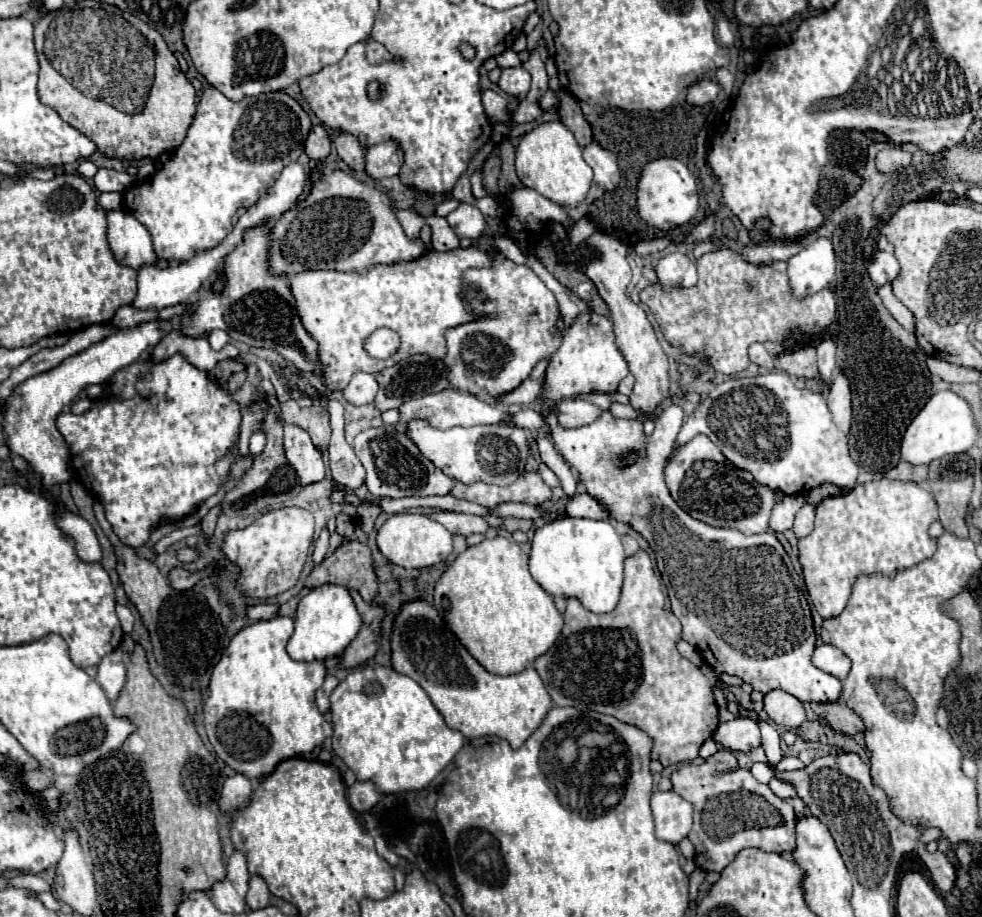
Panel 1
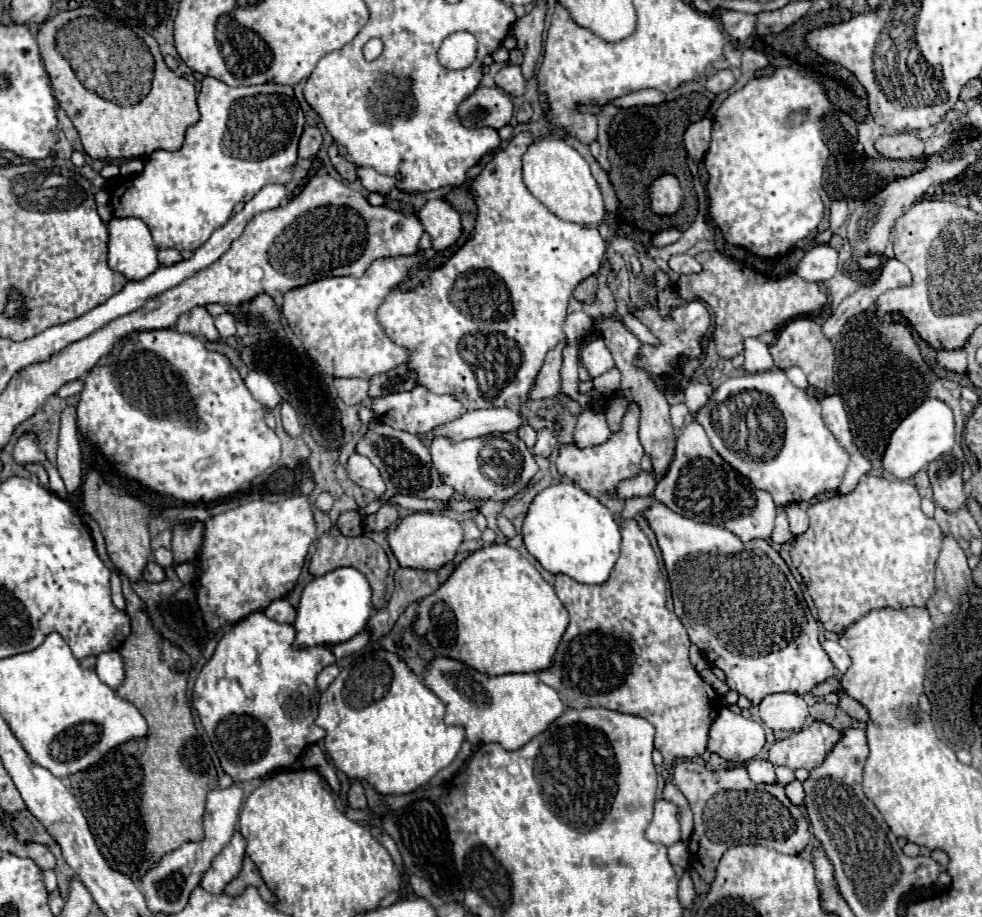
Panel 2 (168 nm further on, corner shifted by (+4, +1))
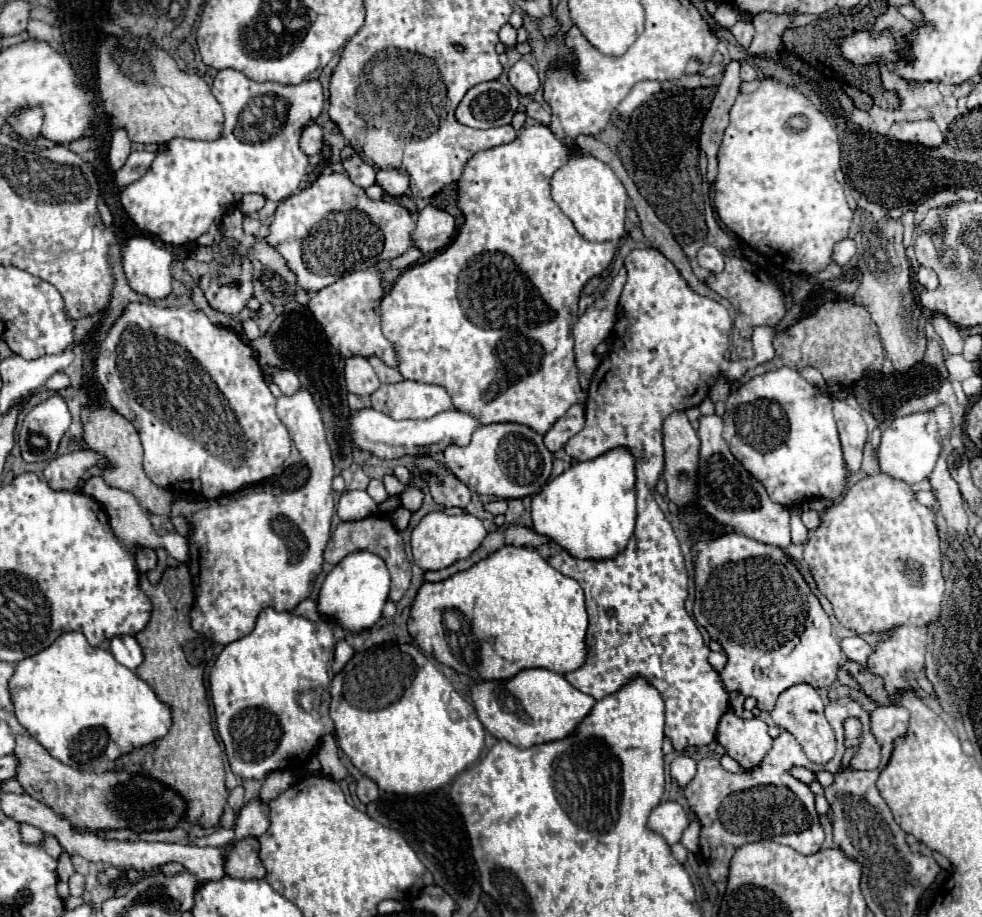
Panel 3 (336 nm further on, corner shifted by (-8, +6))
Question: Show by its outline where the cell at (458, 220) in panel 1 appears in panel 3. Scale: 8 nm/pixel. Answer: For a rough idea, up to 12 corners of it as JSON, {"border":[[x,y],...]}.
{"border":[[434,206],[420,210],[412,244],[424,254],[450,242],[454,216]]}

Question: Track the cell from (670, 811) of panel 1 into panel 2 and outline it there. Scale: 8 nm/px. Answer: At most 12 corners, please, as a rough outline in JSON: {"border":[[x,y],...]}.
{"border":[[654,803],[648,841],[666,847],[680,841],[680,807]]}

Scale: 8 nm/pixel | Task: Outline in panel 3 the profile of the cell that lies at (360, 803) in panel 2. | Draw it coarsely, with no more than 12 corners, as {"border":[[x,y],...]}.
{"border":[[362,776],[356,786],[356,796],[362,804],[378,798],[378,786]]}

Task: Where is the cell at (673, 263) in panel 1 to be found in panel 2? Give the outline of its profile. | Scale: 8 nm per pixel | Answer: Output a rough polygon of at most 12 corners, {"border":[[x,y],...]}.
{"border":[[674,255],[670,269],[684,273],[700,273],[700,265],[690,255]]}

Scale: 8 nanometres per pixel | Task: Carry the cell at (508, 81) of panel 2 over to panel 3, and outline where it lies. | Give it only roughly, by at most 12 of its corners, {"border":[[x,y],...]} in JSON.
{"border":[[518,60],[510,72],[510,84],[522,96],[538,88],[538,74],[526,60]]}

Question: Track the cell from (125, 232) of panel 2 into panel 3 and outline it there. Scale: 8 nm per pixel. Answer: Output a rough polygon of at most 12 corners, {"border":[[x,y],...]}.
{"border":[[148,236],[122,252],[130,288],[148,300],[172,294],[174,254]]}

